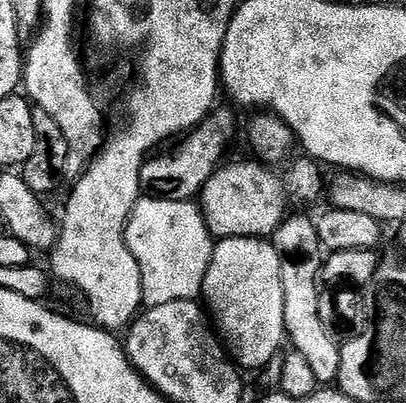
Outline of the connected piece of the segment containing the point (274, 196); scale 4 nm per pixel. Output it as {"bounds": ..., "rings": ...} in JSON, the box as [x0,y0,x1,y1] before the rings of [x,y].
{"bounds":[201,159,289,238],"rings":[[[258,159],[224,163],[209,178],[201,193],[201,206],[216,237],[271,238],[289,215],[287,188],[274,167]]]}

